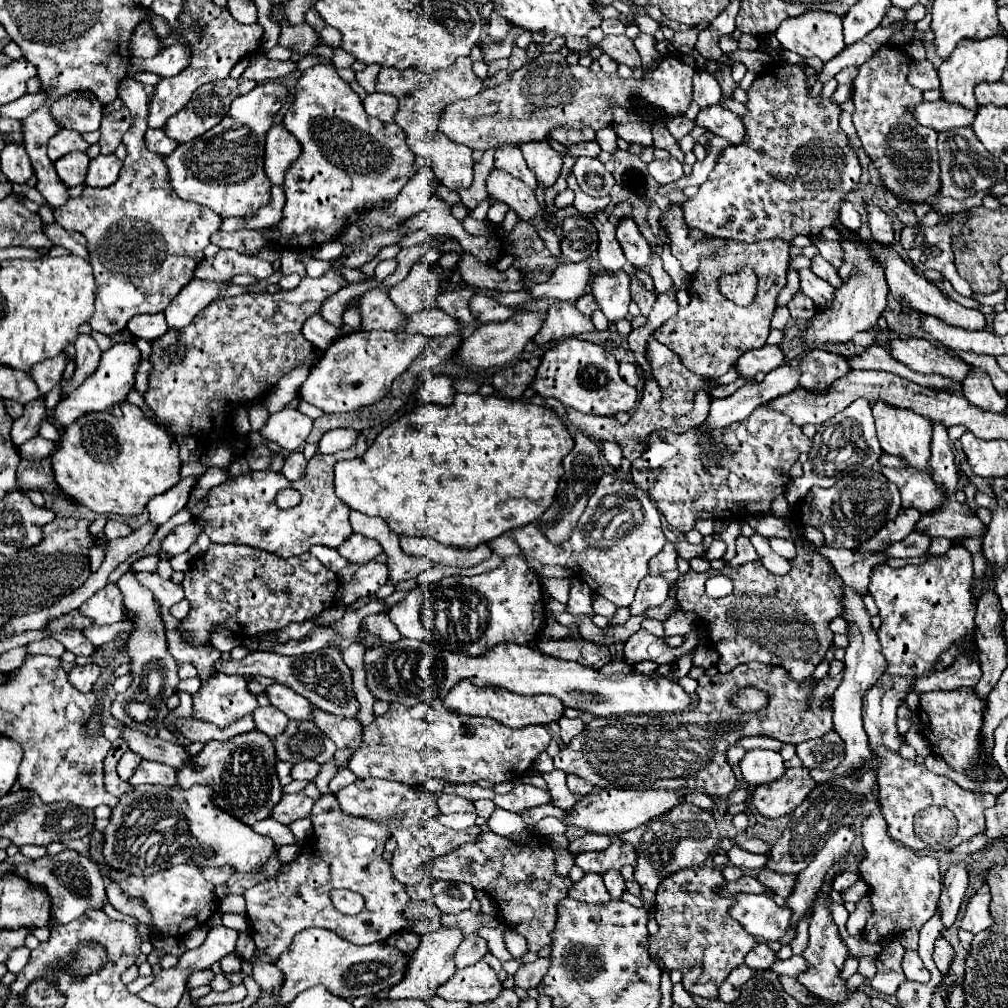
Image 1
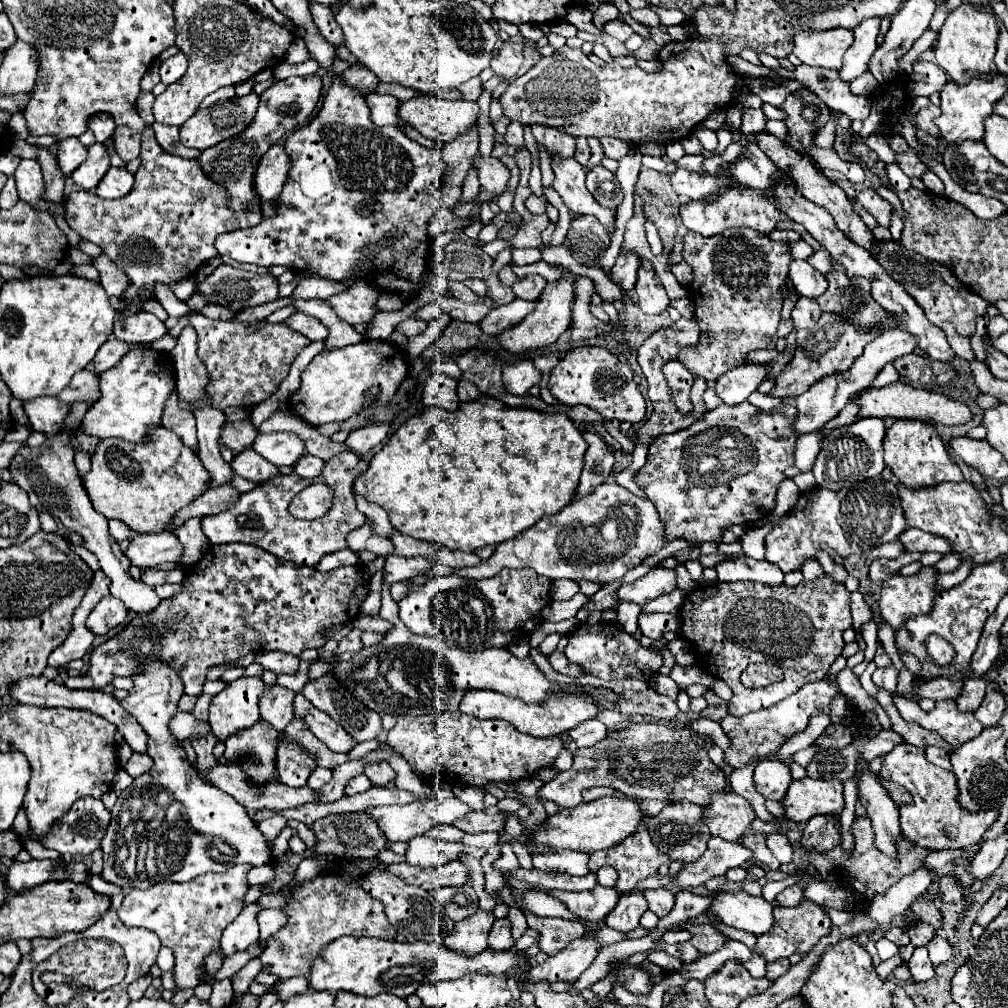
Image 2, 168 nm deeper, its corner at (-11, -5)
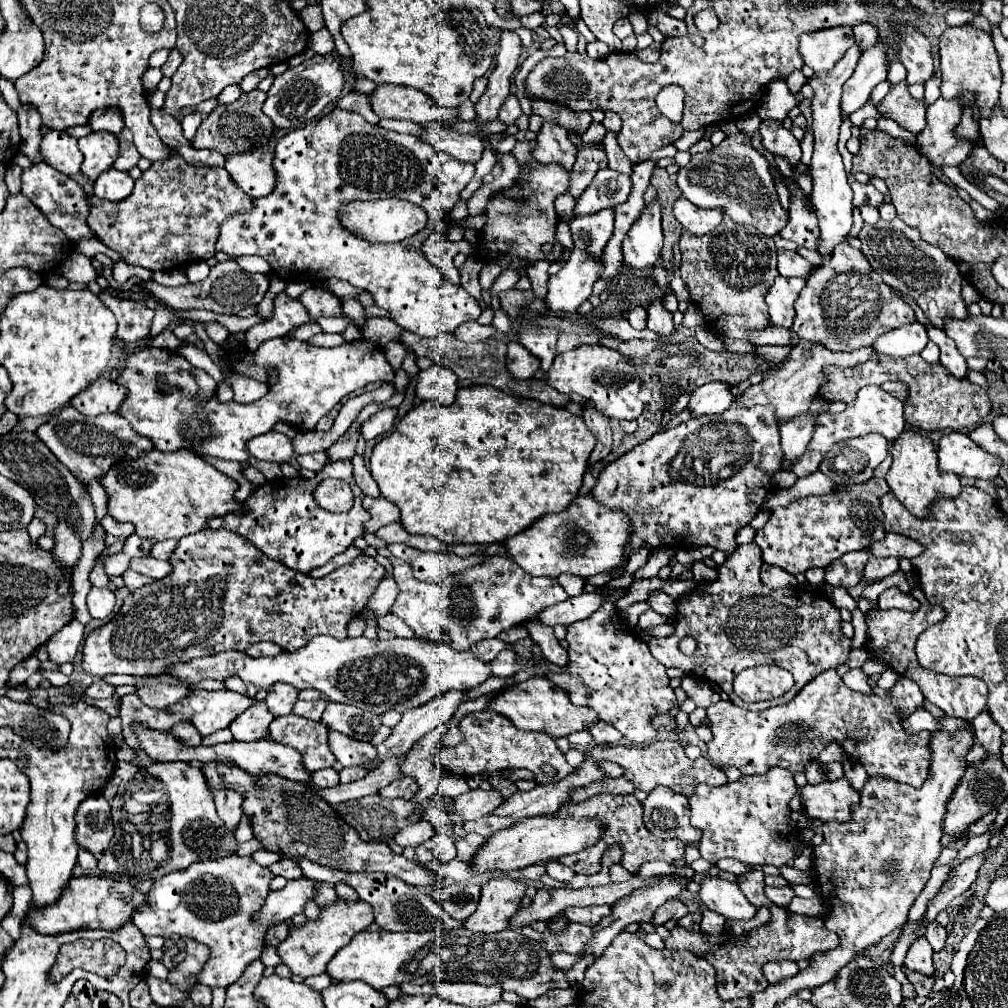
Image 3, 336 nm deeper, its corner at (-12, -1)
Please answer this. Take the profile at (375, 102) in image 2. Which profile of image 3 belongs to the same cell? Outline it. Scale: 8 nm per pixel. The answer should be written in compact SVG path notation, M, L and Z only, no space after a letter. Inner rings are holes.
M350 92L346 96L342 96L338 102L336 102L336 108L340 110L348 110L348 112L358 112L360 116L364 116L366 122L370 124L378 124L378 116L372 112L370 108L370 100L366 94L356 94L356 92Z

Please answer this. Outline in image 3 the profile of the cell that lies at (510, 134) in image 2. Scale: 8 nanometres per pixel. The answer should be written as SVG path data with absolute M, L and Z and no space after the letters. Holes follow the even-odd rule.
M510 94L510 96L506 98L506 102L502 104L502 108L500 108L500 120L510 126L510 124L516 122L516 118L518 118L520 114L522 114L520 102L518 102L518 98L516 98L514 94Z

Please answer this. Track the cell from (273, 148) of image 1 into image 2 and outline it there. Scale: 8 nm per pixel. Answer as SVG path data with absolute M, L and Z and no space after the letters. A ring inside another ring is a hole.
M273 144L259 162L255 172L255 188L261 200L273 200L281 194L281 188L289 172L289 154L283 144Z

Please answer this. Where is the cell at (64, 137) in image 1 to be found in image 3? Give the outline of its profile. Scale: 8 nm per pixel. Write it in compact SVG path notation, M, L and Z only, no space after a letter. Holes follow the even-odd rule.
M48 130L42 136L42 162L50 164L66 176L74 176L76 172L80 172L82 152L78 150L76 138L60 130Z

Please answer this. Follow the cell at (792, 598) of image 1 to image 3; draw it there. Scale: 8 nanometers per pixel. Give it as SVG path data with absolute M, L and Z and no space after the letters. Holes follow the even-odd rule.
M746 544L740 546L738 552L726 558L722 566L718 566L718 578L714 582L702 582L698 584L690 594L676 600L676 632L668 638L652 638L648 642L652 656L662 662L666 668L680 668L686 674L694 674L702 680L716 682L728 696L730 702L752 710L750 704L742 702L734 690L732 680L738 672L742 672L746 666L758 666L758 664L778 664L786 668L794 676L794 686L790 692L782 695L782 704L790 702L812 678L816 678L820 672L826 672L830 668L838 668L848 660L850 654L850 640L840 632L840 612L838 608L822 594L822 592L810 592L800 586L796 588L768 588L760 580L760 568L762 568L762 552L758 544ZM684 636L692 636L698 640L698 648L692 656L680 654L678 642Z

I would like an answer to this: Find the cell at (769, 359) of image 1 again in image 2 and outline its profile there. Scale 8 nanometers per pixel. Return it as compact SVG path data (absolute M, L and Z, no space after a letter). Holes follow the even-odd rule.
M743 362L737 368L725 372L725 376L717 380L715 392L729 406L741 404L749 398L749 394L753 394L759 388L759 384L769 376L769 372L771 372L769 364Z

